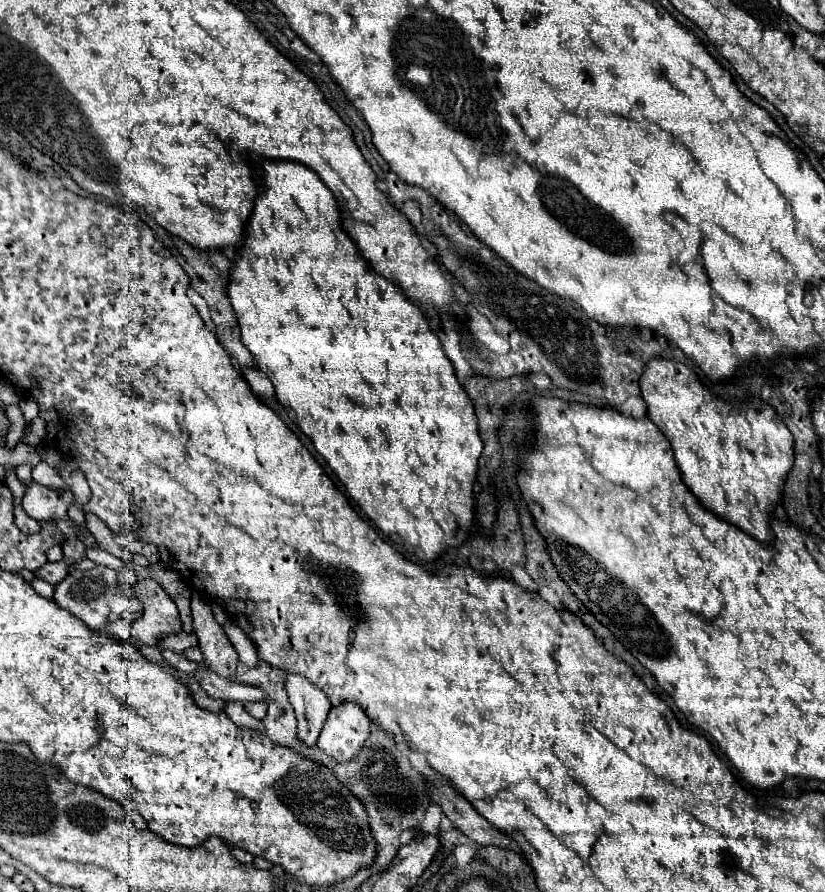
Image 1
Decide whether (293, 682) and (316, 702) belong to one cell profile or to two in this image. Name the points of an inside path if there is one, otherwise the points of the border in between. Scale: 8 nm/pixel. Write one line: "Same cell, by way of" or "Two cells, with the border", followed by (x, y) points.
Same cell, by way of (307, 691)

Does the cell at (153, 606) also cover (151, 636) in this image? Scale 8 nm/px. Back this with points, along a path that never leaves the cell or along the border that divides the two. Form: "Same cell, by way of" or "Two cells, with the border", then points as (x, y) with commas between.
Same cell, by way of (151, 621)

